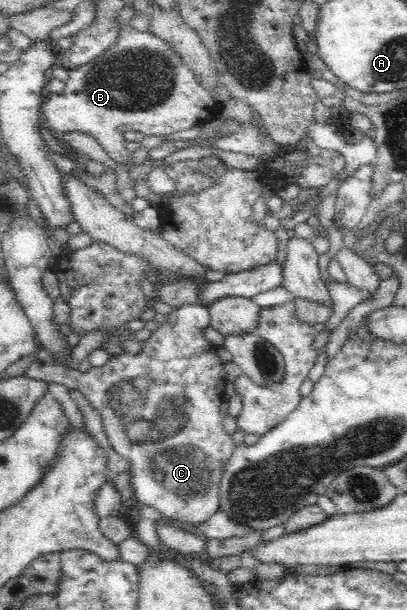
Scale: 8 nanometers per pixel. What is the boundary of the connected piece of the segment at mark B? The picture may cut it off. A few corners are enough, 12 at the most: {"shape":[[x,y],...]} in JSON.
{"shape":[[126,22],[69,67],[41,108],[56,136],[90,134],[112,160],[124,132],[165,136],[220,118],[163,39]]}

